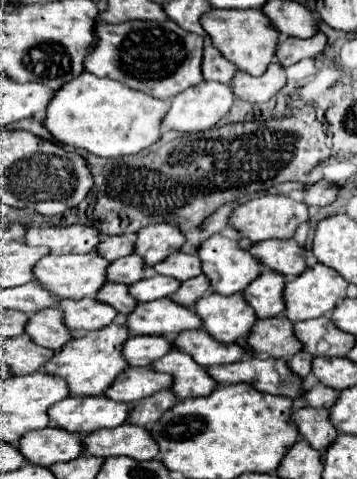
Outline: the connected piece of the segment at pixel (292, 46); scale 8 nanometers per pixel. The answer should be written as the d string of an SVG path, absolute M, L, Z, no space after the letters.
M317 32L315 36L305 38L305 40L285 38L283 42L279 42L275 58L277 58L277 62L281 62L283 68L287 68L303 58L313 58L313 56L321 54L321 50L325 48L325 42L327 42L327 38L321 32Z

